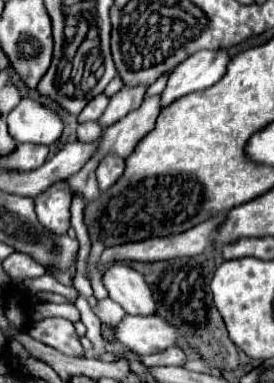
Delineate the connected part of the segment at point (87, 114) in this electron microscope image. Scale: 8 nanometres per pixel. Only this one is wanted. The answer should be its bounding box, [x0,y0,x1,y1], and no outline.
[79,93,109,121]

